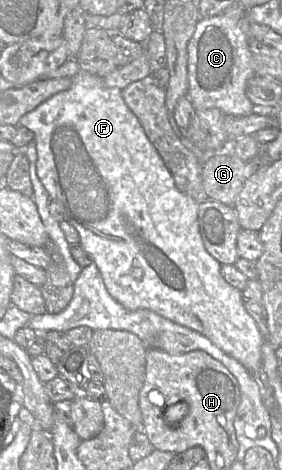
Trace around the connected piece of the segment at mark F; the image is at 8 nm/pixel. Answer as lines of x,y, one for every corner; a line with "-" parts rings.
80,71
72,78
69,89
53,95
33,111
22,116
19,120
19,126
26,127
34,132
38,154
37,175
51,200
57,201
62,206
65,220
77,230
80,236
79,245
92,256
110,296
129,311
148,309
177,324
199,332
223,352
239,361
250,373
260,371
262,367
261,349
265,339
262,337
255,320
244,307
242,291
226,282
220,272
221,264
207,252
198,226
199,204
176,187
170,171
146,136
139,119
125,103
122,89
107,87
103,78

